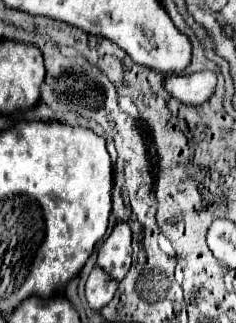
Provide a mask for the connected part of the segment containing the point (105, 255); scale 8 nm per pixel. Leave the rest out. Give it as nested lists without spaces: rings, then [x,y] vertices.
[[[119,222],[109,238],[99,248],[97,266],[103,268],[111,278],[123,280],[131,268],[131,228]]]

